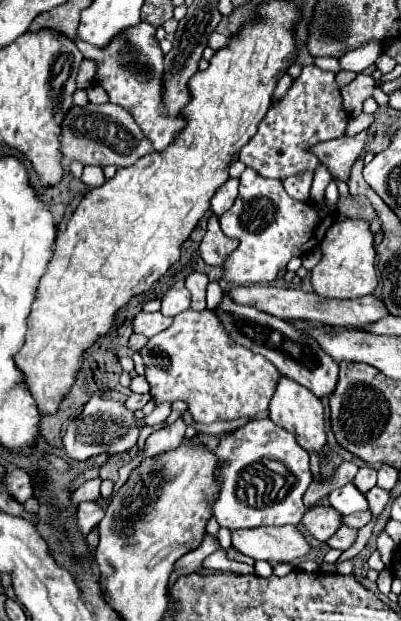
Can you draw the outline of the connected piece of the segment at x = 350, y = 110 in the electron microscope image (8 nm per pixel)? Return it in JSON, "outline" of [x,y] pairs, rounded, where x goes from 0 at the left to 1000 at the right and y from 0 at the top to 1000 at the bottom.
{"outline":[[[895,118],[870,137],[860,137],[850,143],[850,153],[855,153],[855,176],[865,179],[865,185],[875,185],[875,188],[895,185],[900,172],[905,172],[905,163],[915,156],[925,156],[930,143],[935,143],[930,124],[905,121],[905,118]]]}

